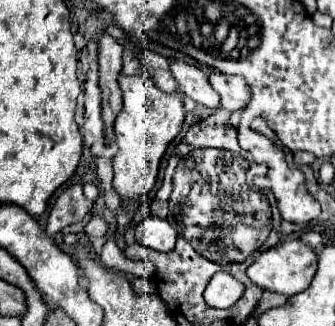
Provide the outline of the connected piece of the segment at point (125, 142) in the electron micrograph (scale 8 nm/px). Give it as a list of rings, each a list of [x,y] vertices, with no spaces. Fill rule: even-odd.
[[[146,72],[126,76],[118,76],[120,88],[122,88],[122,112],[116,118],[114,130],[116,130],[116,144],[118,154],[114,156],[114,188],[120,194],[120,198],[136,200],[140,196],[146,196],[152,192],[156,184],[158,164],[162,154],[166,152],[168,144],[174,140],[174,136],[180,132],[180,126],[186,118],[182,96],[178,92],[166,94],[162,92],[154,78]]]

